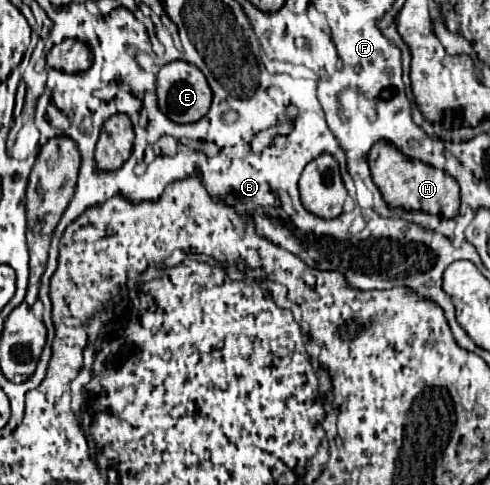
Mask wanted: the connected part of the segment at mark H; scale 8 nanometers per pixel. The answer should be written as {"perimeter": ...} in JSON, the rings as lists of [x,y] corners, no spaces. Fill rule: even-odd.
{"perimeter":[[[379,141],[369,151],[369,167],[373,183],[379,187],[389,207],[405,211],[425,211],[429,215],[439,215],[445,219],[453,219],[459,215],[459,185],[447,173],[433,169],[417,159],[405,157],[401,151],[385,141]]]}

